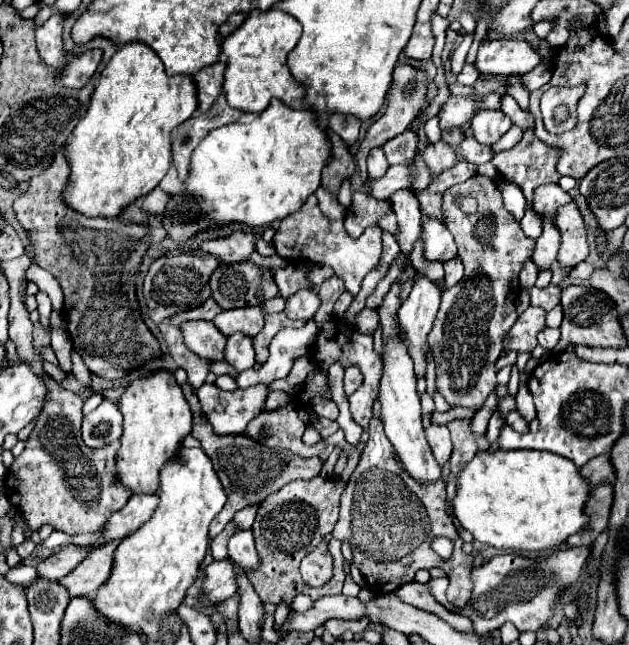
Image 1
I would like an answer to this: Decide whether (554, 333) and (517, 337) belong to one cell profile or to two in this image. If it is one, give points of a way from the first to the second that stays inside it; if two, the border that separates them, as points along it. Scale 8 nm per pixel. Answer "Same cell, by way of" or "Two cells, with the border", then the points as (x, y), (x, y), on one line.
Two cells, with the border (539, 345), (539, 333), (542, 332), (542, 330), (545, 330), (547, 327)

